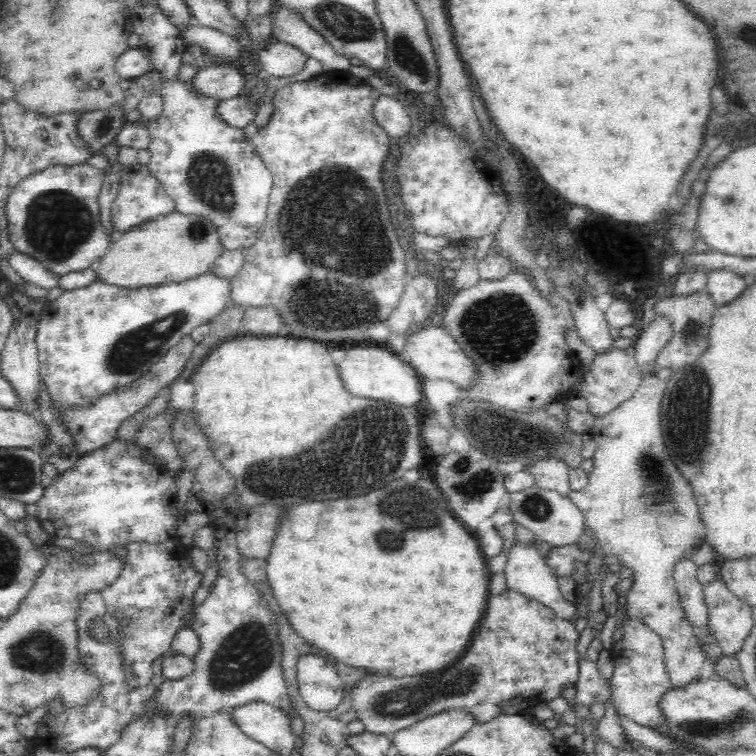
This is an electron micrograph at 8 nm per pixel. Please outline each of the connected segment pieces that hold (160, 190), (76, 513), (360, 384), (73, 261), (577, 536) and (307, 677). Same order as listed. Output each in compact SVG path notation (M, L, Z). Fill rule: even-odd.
M134 161L131 165L124 165L120 182L118 182L118 192L111 205L112 223L116 227L116 232L122 234L130 230L133 226L152 220L157 216L162 216L175 209L175 203L165 192L164 185L150 172L148 165Z
M116 437L112 442L81 455L74 462L74 466L56 475L53 479L47 480L45 485L45 492L42 498L37 502L37 516L36 519L40 522L42 530L50 536L51 541L56 538L74 538L80 542L86 543L92 547L92 551L110 551L117 546L122 546L126 542L164 542L170 537L176 537L176 528L178 528L178 520L181 518L180 510L178 510L178 486L176 485L176 474L168 470L168 467L158 461L146 447L140 446L137 441L130 441L130 439L120 439Z
M346 348L346 354L339 361L340 374L346 382L346 388L350 392L356 392L358 396L376 398L376 400L390 400L400 406L418 406L424 398L422 392L423 378L416 369L404 362L397 354L392 354L382 348Z
M86 163L72 166L50 165L44 170L29 174L15 186L15 190L7 199L8 229L10 229L10 240L16 246L16 250L37 258L48 269L61 275L96 265L110 246L109 238L99 220L99 195L102 182L104 172Z
M534 484L520 492L510 493L508 504L512 512L512 520L527 528L536 538L540 538L552 547L562 547L576 544L585 536L586 517L568 495L548 490Z
M304 654L297 662L297 683L302 702L315 711L329 711L345 695L331 659L324 654Z

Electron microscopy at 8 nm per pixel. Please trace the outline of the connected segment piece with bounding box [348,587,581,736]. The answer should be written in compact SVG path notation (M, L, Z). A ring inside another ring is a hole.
M506 587L500 593L490 594L490 602L478 626L478 632L464 658L454 662L454 666L444 670L440 676L394 679L368 672L348 692L356 709L356 716L363 722L366 731L392 736L399 730L445 710L468 709L476 715L476 723L483 723L501 713L498 707L500 701L516 695L532 697L536 702L551 702L564 690L575 688L579 680L580 662L576 643L579 642L581 632L576 630L574 623L575 619L560 618L538 600Z

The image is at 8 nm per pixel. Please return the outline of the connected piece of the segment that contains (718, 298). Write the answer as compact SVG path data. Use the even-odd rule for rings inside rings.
M716 270L708 274L708 292L714 302L719 305L730 304L741 296L750 281L745 277L726 270Z

